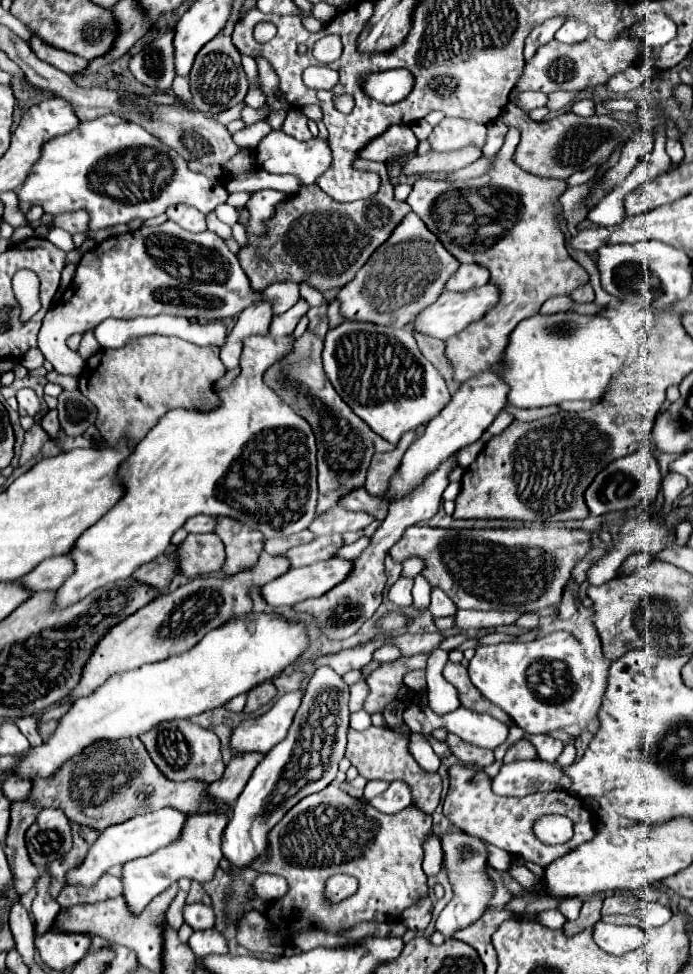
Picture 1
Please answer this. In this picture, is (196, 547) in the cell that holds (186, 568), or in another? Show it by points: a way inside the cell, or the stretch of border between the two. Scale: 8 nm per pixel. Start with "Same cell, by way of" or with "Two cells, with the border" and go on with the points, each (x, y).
Same cell, by way of (192, 557)

